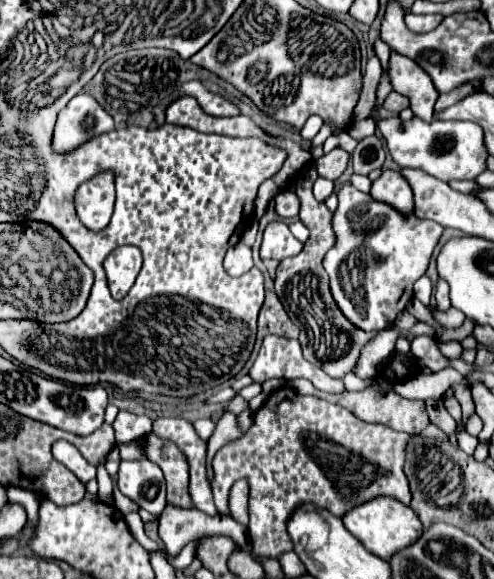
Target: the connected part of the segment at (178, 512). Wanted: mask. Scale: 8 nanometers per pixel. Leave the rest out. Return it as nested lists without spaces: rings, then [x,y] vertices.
[[[168,504],[164,508],[164,512],[160,514],[158,518],[158,534],[160,534],[160,540],[164,542],[164,550],[170,558],[176,558],[180,554],[180,550],[188,544],[188,542],[194,542],[202,536],[228,536],[232,538],[234,542],[238,542],[244,550],[250,550],[250,540],[246,538],[246,528],[236,522],[232,516],[226,516],[226,514],[216,514],[216,516],[208,516],[200,510],[188,510],[188,508],[178,508],[174,504]]]

